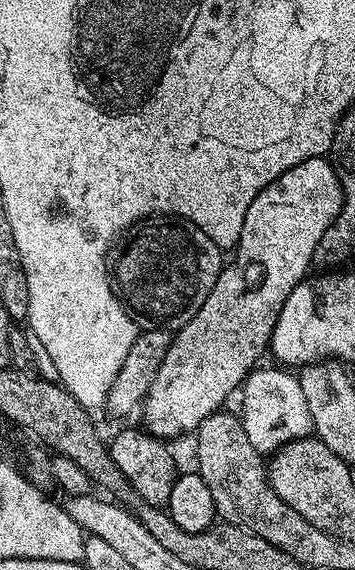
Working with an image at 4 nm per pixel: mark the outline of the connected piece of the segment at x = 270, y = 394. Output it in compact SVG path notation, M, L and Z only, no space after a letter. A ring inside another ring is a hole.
M258 366L249 372L239 388L241 411L239 418L247 433L247 441L262 453L276 453L292 439L306 438L313 431L311 413L307 409L307 397L303 397L301 380L292 370L280 366ZM281 370L281 371L280 371ZM269 451L269 452L268 452Z

